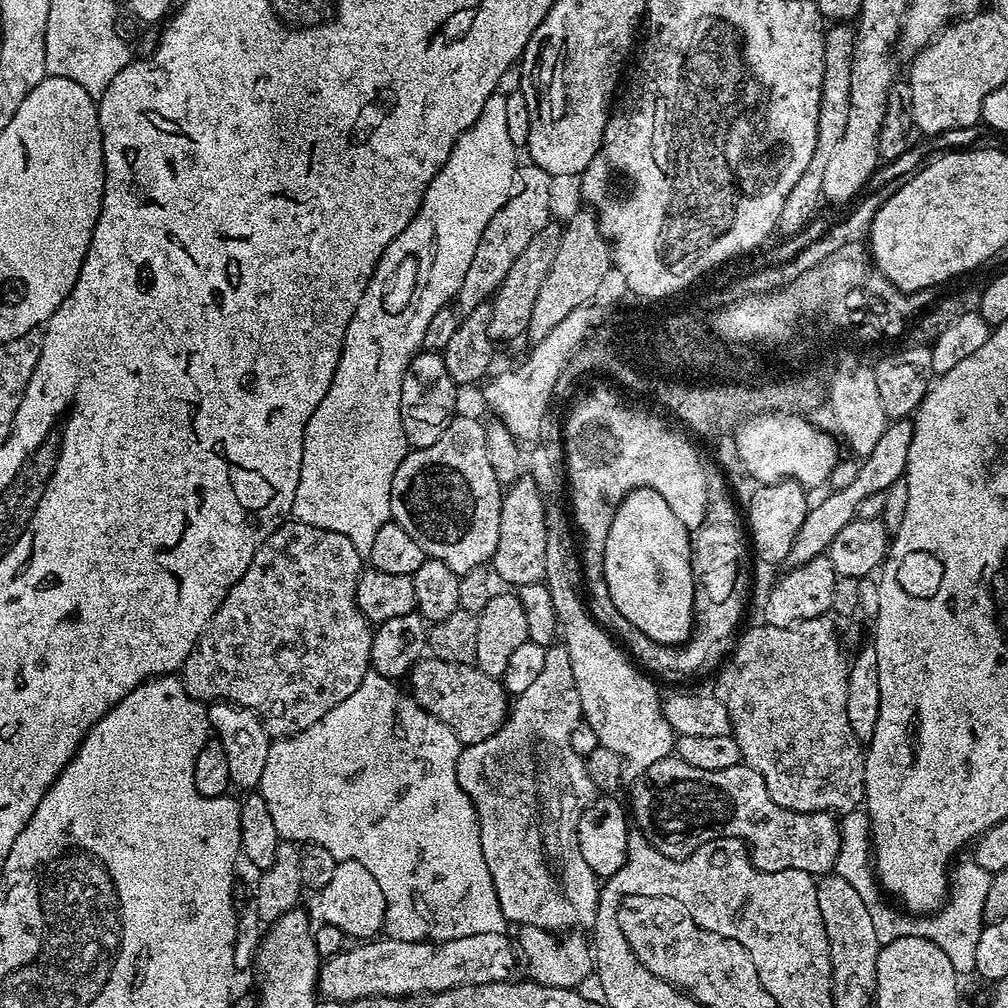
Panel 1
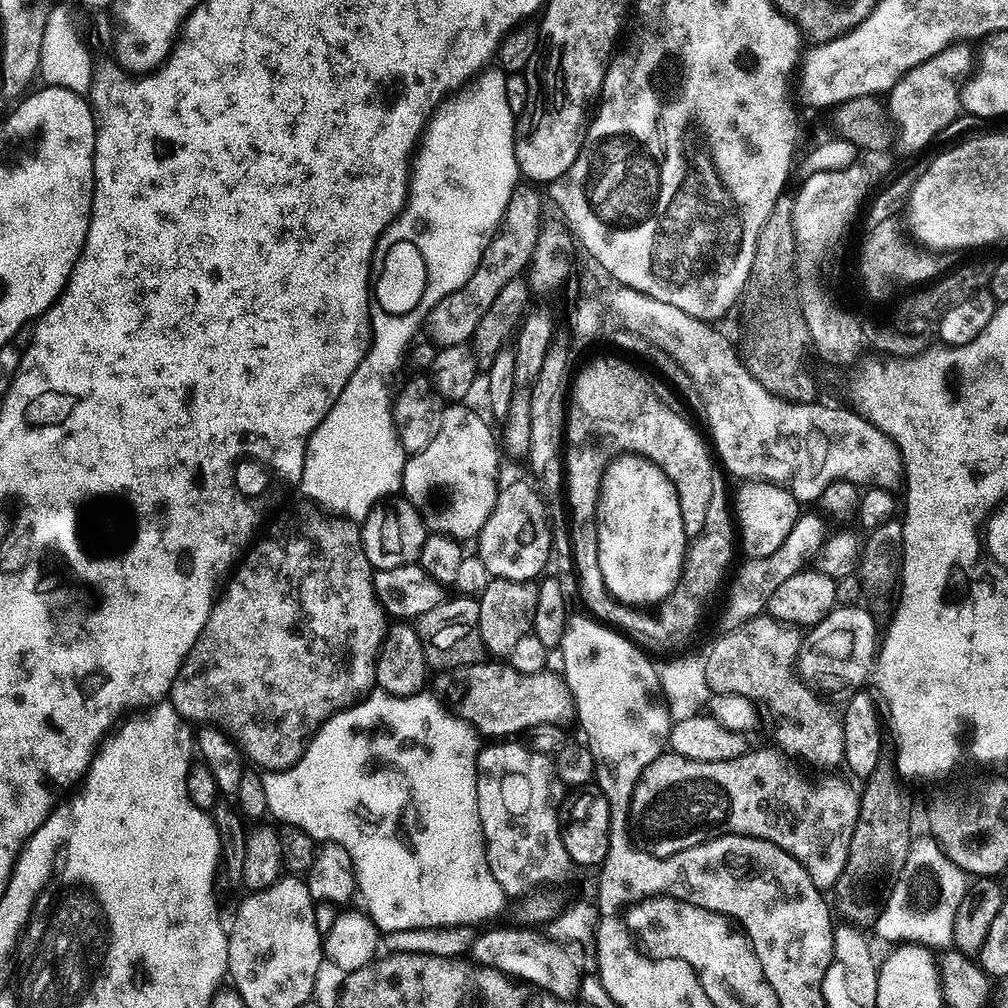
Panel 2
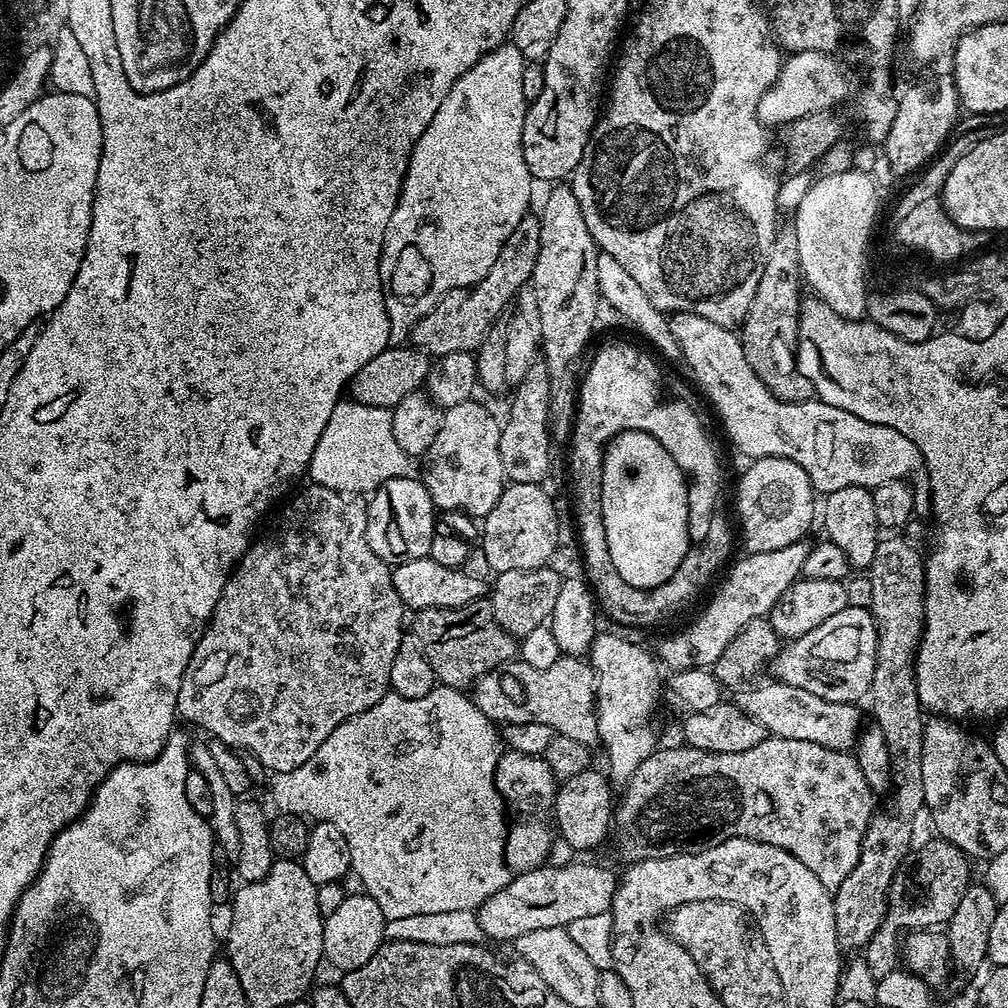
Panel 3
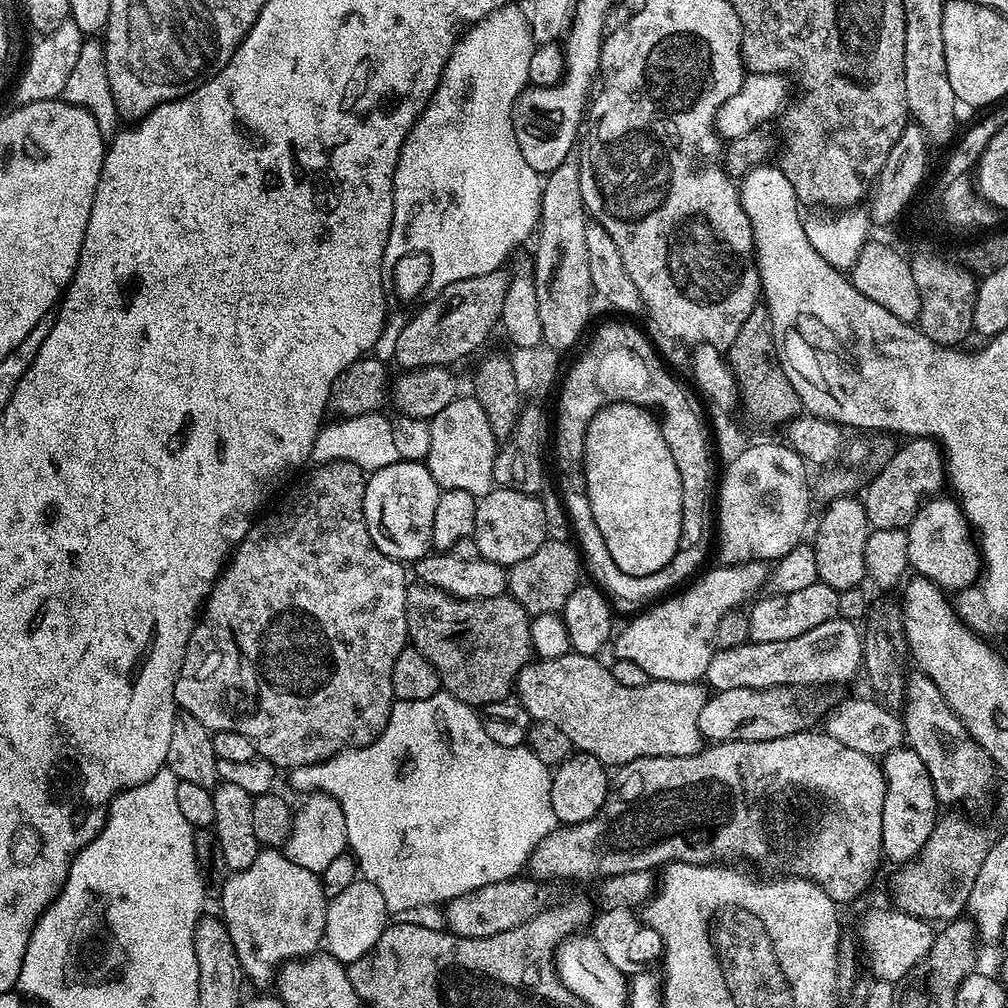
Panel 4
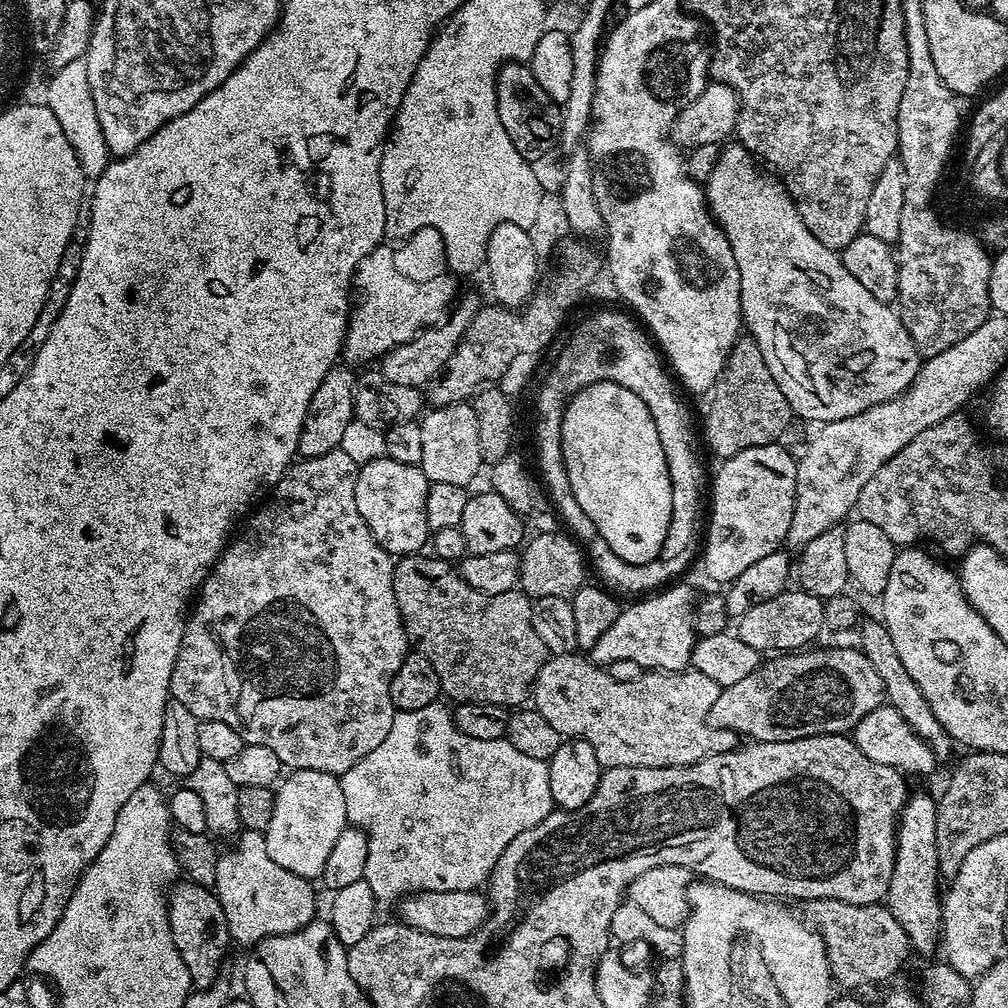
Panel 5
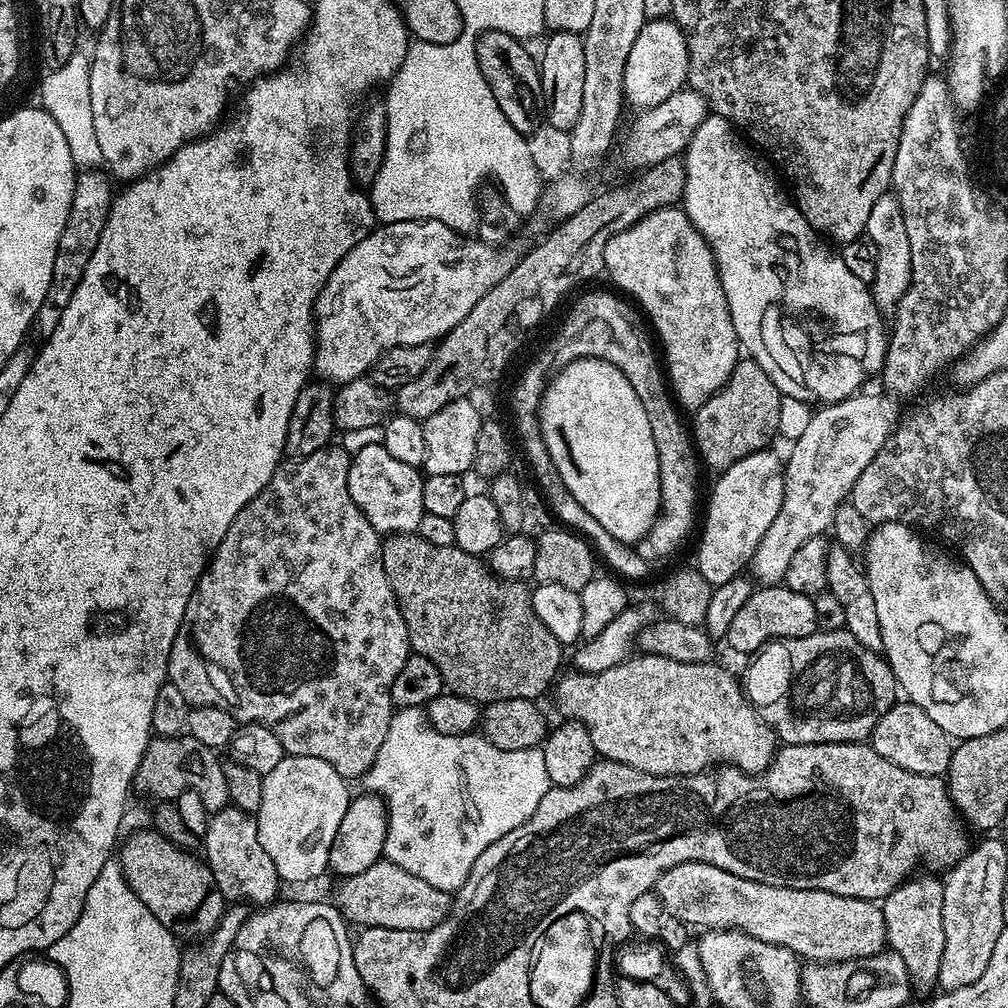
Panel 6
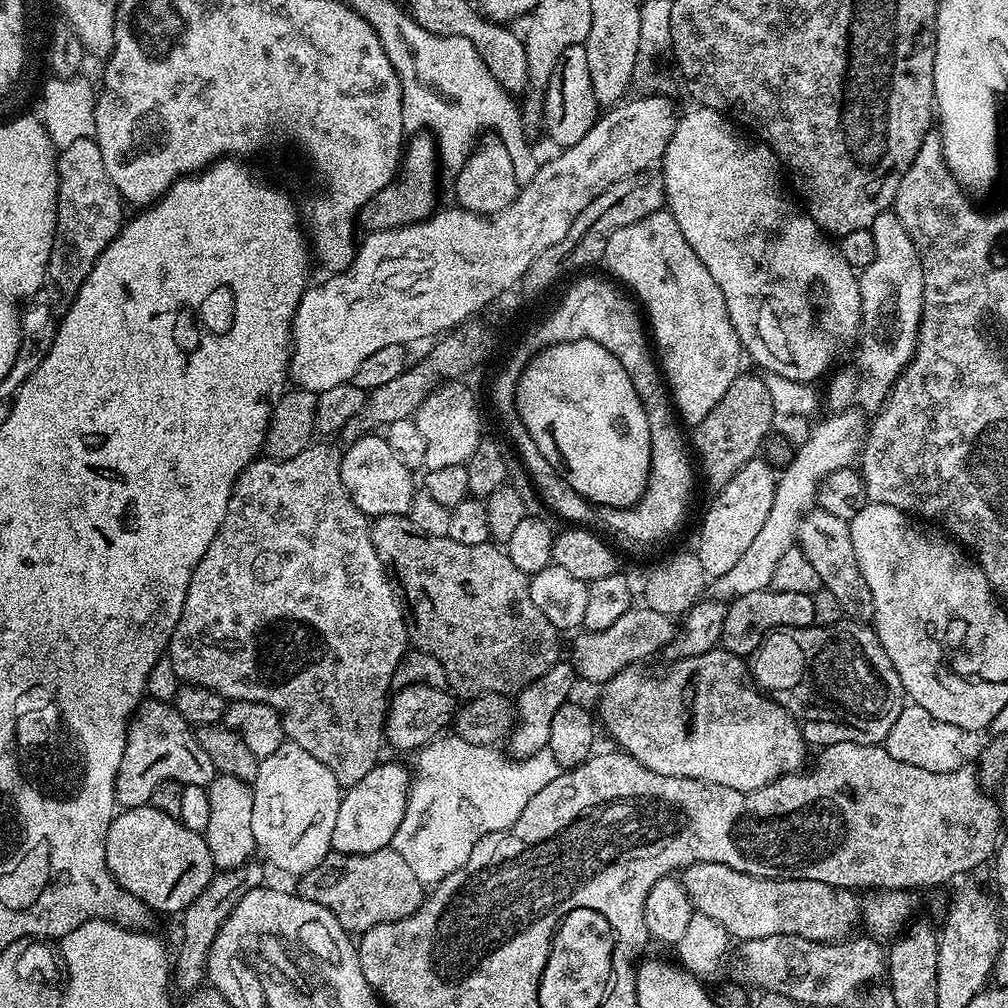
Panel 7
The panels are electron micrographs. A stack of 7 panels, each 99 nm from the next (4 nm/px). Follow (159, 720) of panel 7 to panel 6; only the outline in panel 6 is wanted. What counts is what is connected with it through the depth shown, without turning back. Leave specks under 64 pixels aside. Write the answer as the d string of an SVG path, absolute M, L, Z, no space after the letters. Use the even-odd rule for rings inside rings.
M187 734L179 736L161 736L148 743L146 754L142 754L142 762L138 762L135 791L145 792L153 796L153 801L176 801L183 792L193 792L202 798L209 814L220 812L229 807L228 791L226 790L226 774L224 764L210 746L202 746L194 737Z

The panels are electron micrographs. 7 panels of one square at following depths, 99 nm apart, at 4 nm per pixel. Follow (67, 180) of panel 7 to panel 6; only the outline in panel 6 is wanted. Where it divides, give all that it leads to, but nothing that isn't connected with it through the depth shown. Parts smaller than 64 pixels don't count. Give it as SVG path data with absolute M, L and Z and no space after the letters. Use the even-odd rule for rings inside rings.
M84 170L77 175L74 202L70 202L70 218L66 218L66 230L62 230L62 238L54 254L54 274L50 290L46 290L46 298L34 321L34 332L37 332L40 338L54 334L54 326L58 326L62 310L70 306L70 298L74 298L74 290L86 270L86 262L90 262L92 251L98 246L98 238L106 226L106 218L110 214L114 199L114 187L112 188L111 183L113 184L113 181L100 170Z

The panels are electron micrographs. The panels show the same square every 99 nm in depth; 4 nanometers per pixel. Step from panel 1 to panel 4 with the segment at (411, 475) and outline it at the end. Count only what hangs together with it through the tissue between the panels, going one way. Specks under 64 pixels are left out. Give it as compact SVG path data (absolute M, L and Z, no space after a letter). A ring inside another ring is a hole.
M461 395L428 420L428 455L426 463L434 482L441 489L466 490L483 494L493 487L492 459L498 440L492 435L482 408L471 395Z

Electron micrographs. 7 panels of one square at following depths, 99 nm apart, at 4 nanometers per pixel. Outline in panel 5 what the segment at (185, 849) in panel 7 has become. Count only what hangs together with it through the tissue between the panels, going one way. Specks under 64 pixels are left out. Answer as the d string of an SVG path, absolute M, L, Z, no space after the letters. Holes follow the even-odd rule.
M191 882L180 883L171 889L170 899L167 901L172 941L182 962L186 962L193 989L209 988L221 975L220 963L224 960L224 951L227 950L228 944L230 945L226 914L211 887Z

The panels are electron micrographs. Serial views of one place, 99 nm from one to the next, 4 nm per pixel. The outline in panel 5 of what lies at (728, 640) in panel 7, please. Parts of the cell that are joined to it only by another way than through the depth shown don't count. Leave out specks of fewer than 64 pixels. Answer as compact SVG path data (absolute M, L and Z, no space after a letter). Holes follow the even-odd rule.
M785 590L778 594L778 598L770 598L767 602L761 602L758 606L746 610L746 614L738 618L737 624L740 625L734 628L735 635L739 636L742 642L746 642L746 646L761 654L783 654L807 649L815 641L812 639L819 632L825 631L822 618L824 601L819 596L803 590L792 591Z

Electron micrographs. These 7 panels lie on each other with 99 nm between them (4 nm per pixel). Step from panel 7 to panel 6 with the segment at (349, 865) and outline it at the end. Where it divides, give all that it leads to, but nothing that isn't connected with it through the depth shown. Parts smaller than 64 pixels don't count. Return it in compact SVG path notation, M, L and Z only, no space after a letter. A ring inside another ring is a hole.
M383 858L370 866L370 870L343 877L339 883L334 903L349 925L360 924L361 929L389 928L425 932L445 920L452 907L449 893L438 890L438 886L432 886L430 882L422 882L422 878L414 878L410 870L402 870L402 866Z

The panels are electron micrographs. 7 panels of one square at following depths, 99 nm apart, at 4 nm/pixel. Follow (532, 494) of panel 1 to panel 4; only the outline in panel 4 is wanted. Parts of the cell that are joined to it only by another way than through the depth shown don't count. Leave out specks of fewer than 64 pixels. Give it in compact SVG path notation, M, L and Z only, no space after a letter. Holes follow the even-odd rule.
M493 487L475 501L470 517L470 540L476 543L475 555L481 560L509 566L522 562L546 539L544 508L535 495L513 488Z

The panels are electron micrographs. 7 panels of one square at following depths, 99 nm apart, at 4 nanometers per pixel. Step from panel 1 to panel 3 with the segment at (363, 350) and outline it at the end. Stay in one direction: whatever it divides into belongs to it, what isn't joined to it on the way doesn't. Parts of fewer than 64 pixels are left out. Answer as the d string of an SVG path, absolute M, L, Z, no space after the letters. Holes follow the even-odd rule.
M505 42L500 47L487 52L476 64L470 66L468 70L450 86L446 98L438 106L434 118L426 126L426 130L418 138L418 142L412 148L412 153L408 159L408 169L404 175L404 184L400 188L400 200L396 204L394 214L390 214L390 222L386 226L384 235L384 249L380 255L380 281L385 295L384 305L388 311L388 321L392 323L393 337L407 337L419 320L425 316L440 297L447 292L453 292L455 288L468 288L471 284L476 284L486 278L490 266L498 258L498 254L504 249L504 243L508 241L508 236L514 234L518 222L529 211L528 203L532 200L532 187L534 181L532 175L528 173L528 167L522 154L520 145L520 131L524 125L524 114L526 111L526 101L522 94L522 70L526 59L511 42ZM344 398L334 406L330 422L326 422L326 430L322 430L318 446L314 446L307 475L311 483L321 484L335 492L371 494L379 484L405 475L409 471L408 464L410 457L402 450L402 446L398 446L398 442L394 442L391 411Z

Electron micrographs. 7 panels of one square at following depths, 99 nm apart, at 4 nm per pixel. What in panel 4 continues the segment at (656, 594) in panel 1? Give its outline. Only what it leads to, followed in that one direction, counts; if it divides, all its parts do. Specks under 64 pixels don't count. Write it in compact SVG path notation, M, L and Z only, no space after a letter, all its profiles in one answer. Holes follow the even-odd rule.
M605 404L594 413L584 430L582 471L590 514L614 566L634 576L662 570L662 566L670 562L677 549L675 543L668 544L668 535L671 532L673 535L674 518L680 514L680 475L662 438L657 417L651 415L655 416L647 407L639 404Z

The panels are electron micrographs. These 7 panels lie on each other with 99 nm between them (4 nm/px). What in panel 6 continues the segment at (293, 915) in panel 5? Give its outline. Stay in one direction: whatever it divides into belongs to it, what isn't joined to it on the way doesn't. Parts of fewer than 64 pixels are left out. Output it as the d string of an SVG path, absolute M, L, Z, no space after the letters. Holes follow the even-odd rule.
M231 806L211 813L202 838L202 856L212 871L215 891L225 901L267 906L277 899L276 891L282 887L282 881L274 870L274 862L270 862L270 854L266 854L262 842L258 842L258 826L253 813Z

